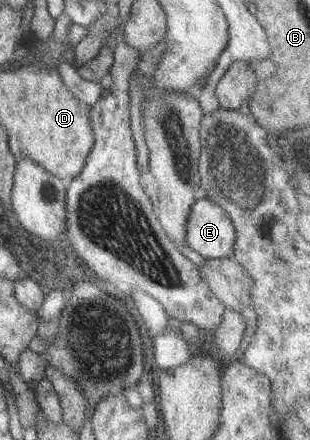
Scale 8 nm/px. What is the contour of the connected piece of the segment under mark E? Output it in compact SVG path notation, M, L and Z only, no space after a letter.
M201 196L191 207L186 244L206 259L230 257L234 251L236 231L228 213L217 203Z

